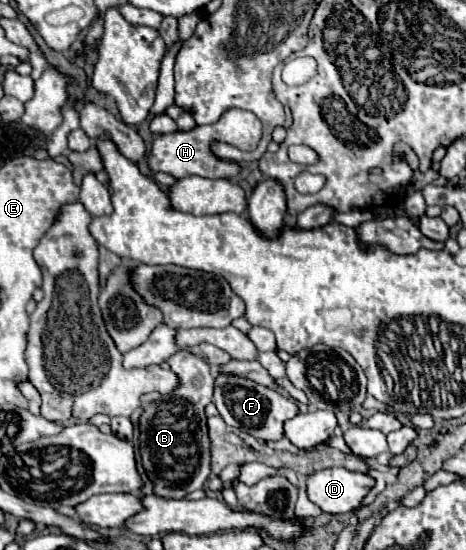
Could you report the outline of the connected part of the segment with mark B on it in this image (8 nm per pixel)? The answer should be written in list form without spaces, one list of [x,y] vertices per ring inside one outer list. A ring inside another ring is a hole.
[[[180,350],[174,354],[170,360],[170,370],[178,376],[180,384],[174,392],[162,396],[160,400],[150,402],[138,422],[140,428],[140,456],[142,456],[142,466],[154,484],[154,494],[160,498],[174,498],[182,500],[190,492],[198,490],[204,486],[204,482],[210,478],[210,438],[208,438],[208,424],[206,424],[206,406],[212,402],[212,392],[214,392],[214,378],[210,374],[210,366],[204,358],[192,354],[190,350]]]

